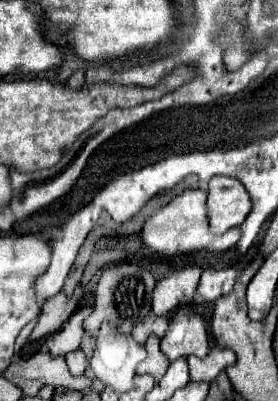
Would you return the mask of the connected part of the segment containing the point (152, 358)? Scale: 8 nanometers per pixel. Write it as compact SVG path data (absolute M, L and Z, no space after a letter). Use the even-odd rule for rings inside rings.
M149 338L147 342L145 342L145 350L147 350L147 358L139 364L139 368L137 368L137 374L141 376L141 374L151 374L153 378L155 378L155 384L163 378L163 374L167 372L167 368L169 368L169 362L167 362L167 358L161 354L161 350L159 350L159 340L157 338Z

